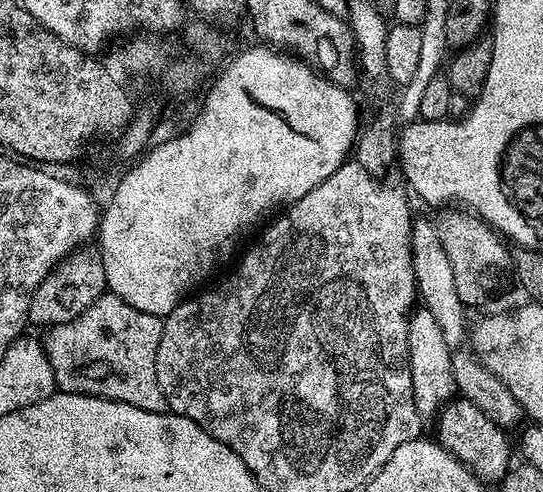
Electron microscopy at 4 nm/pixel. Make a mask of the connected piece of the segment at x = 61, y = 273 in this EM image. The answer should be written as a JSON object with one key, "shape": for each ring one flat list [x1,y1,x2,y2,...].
{"shape":[[76,250,64,257,52,273,34,290,30,298,30,310,28,311,28,324,51,330,78,318,82,310,86,310,91,304,103,296,108,283,106,282,106,270,102,266,99,255,95,251,82,252]]}

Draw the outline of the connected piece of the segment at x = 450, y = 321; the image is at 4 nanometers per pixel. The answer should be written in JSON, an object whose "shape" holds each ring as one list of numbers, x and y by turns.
{"shape":[[420,218,412,221,412,265,416,289,423,307,428,308,431,314,434,314,434,319,445,335,446,342,452,350,456,350,452,353,452,360,457,393,463,399,474,402,474,406,478,406,478,410,482,410,482,414,486,414,490,422,494,422,502,429,512,430,512,427,526,416,518,398,514,398,506,382,502,382,502,378,486,370,486,366,482,366,482,362,477,360,471,351,459,352,458,350,463,344,465,347,470,336,470,319,468,320,467,316,469,313,466,311,465,304,458,298,458,289,454,286,454,269,450,266,450,258,446,250,442,250,440,229,433,221,432,224]]}

